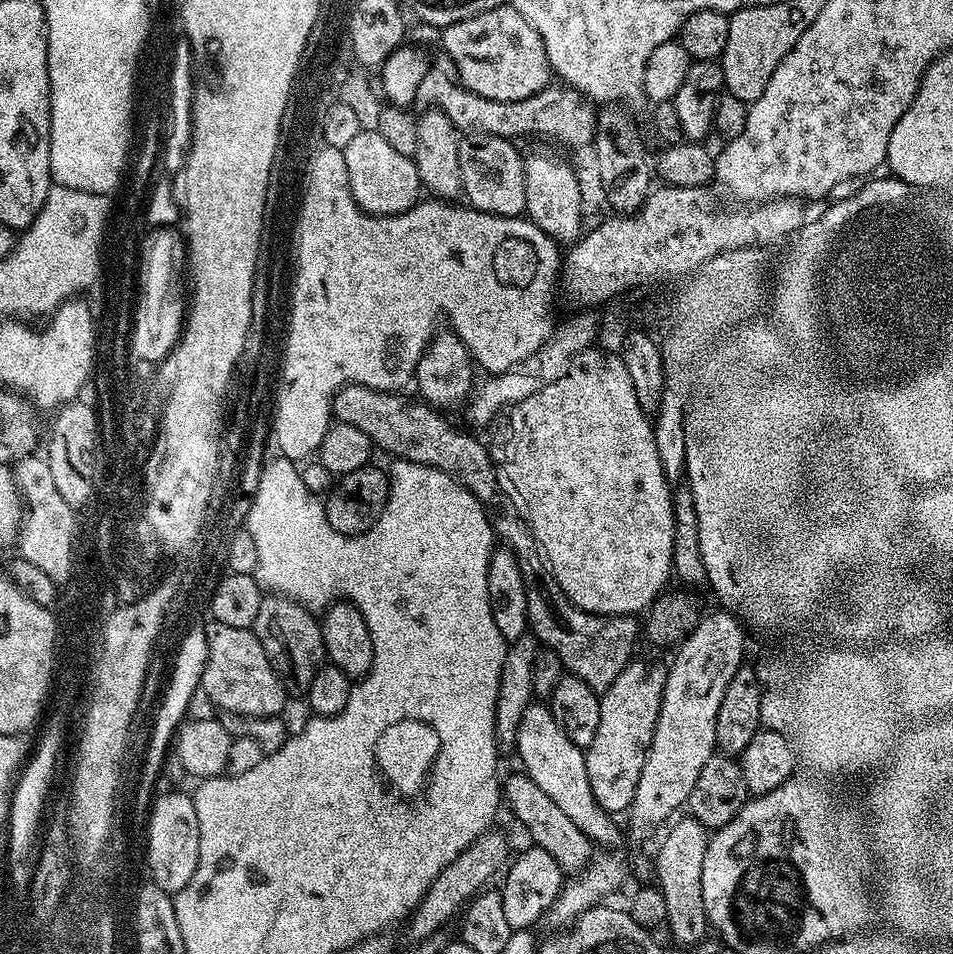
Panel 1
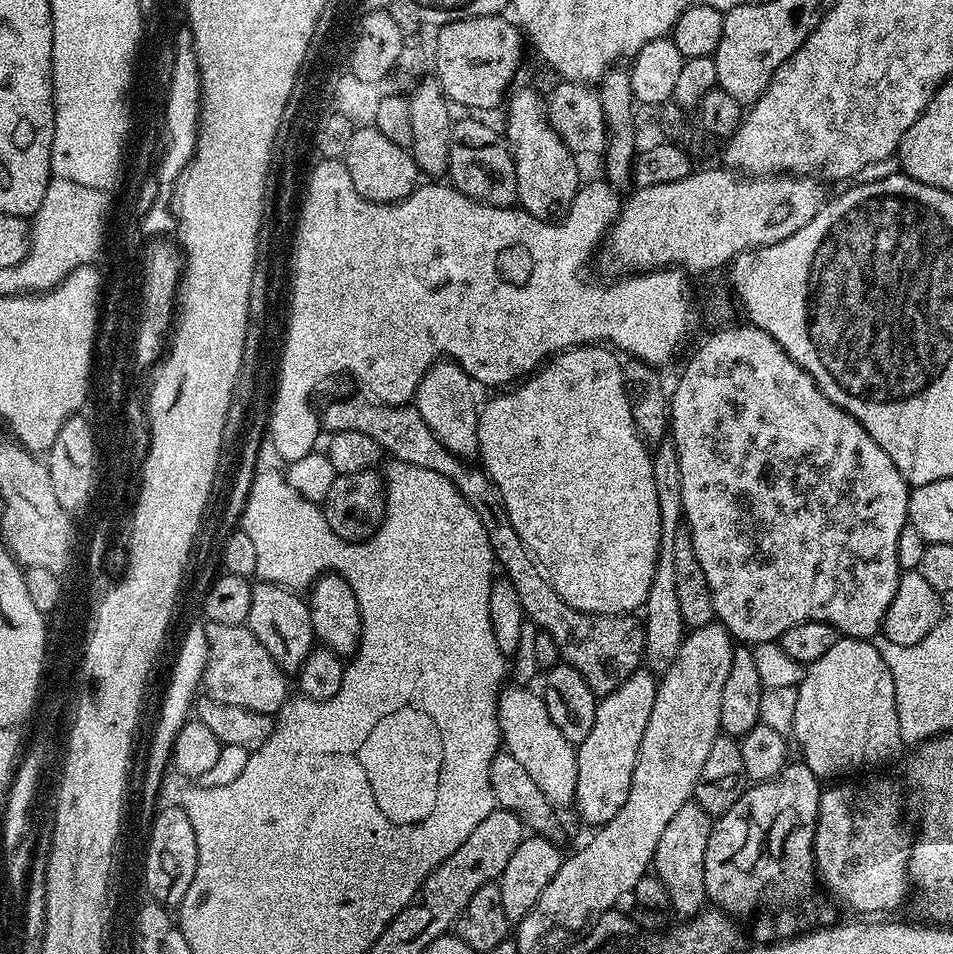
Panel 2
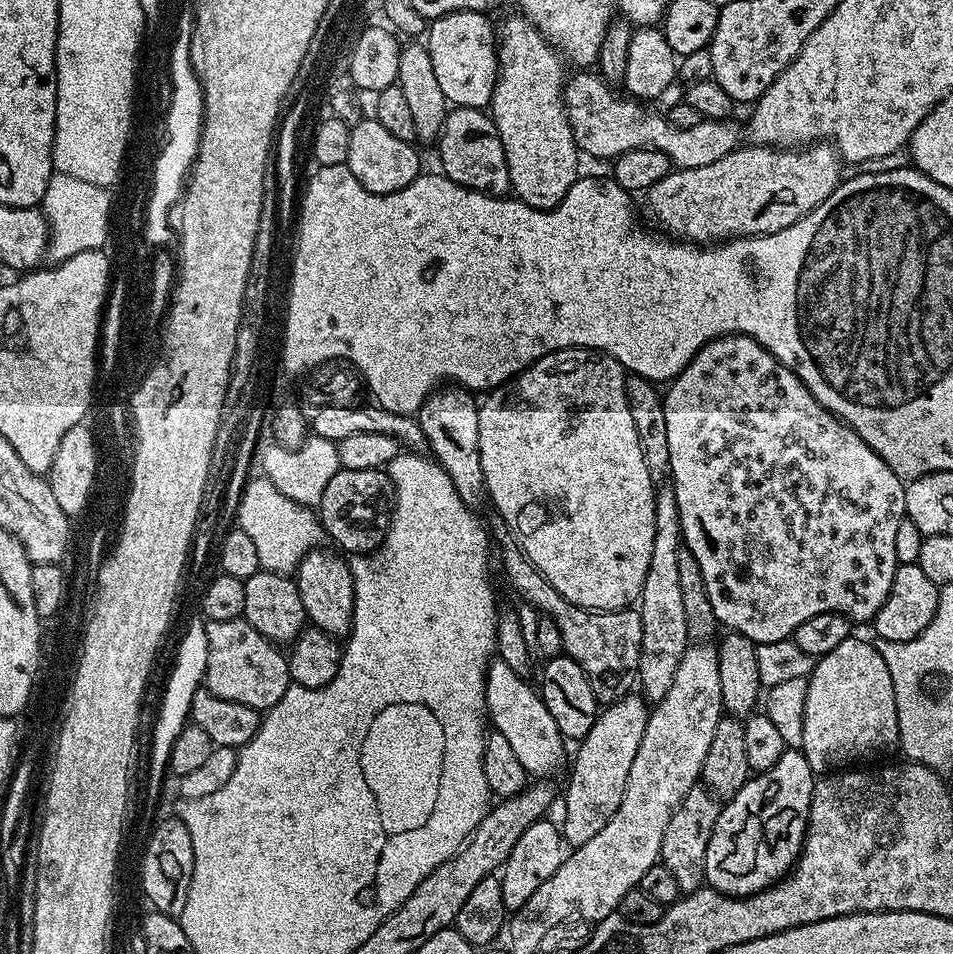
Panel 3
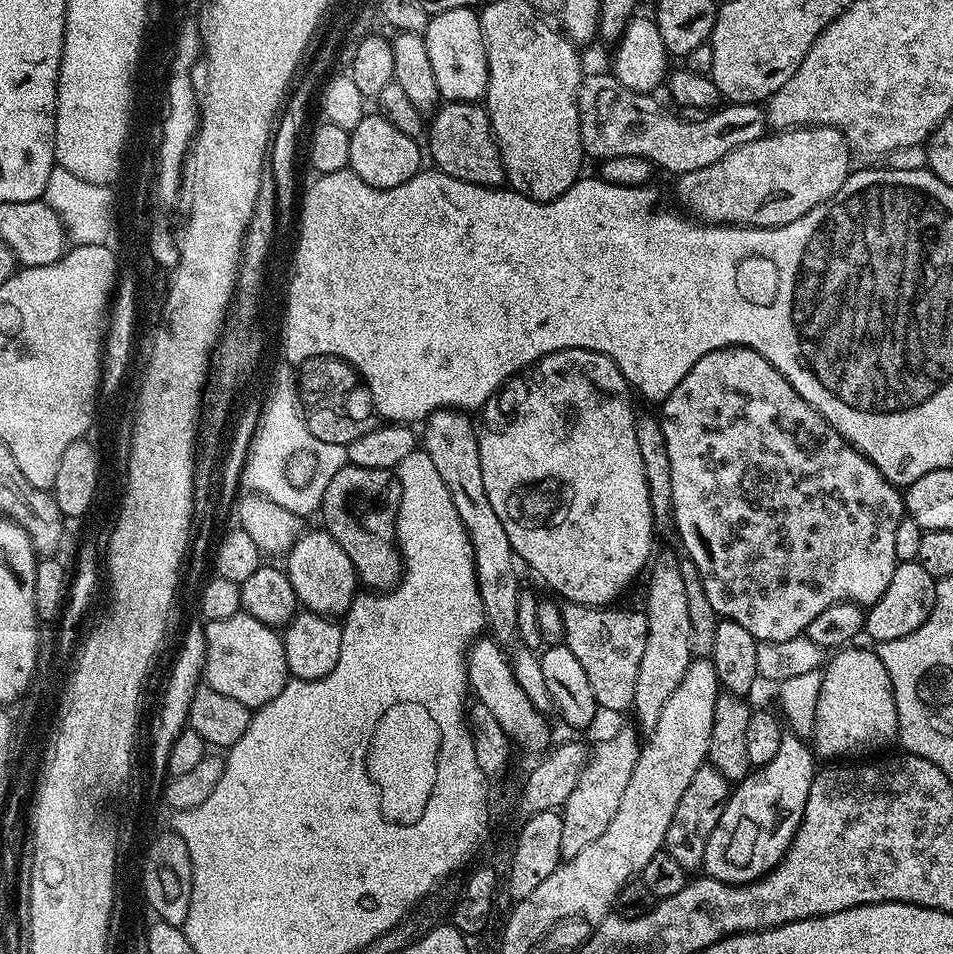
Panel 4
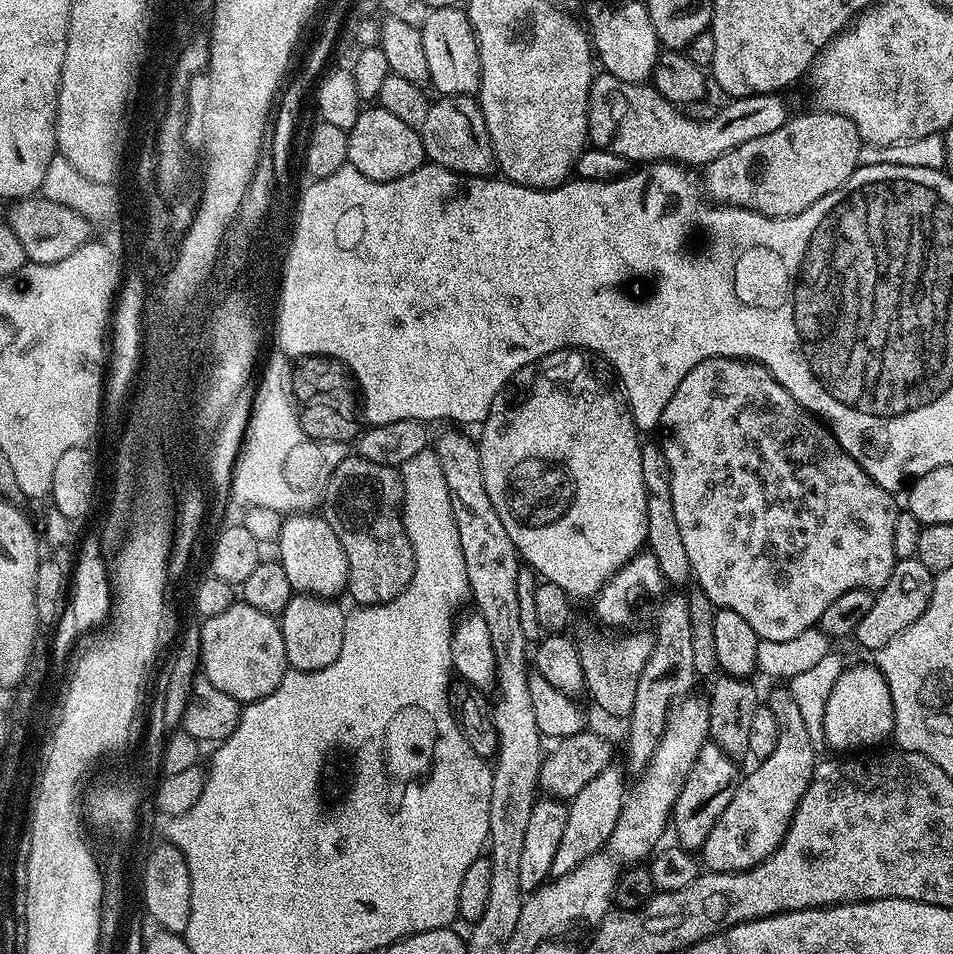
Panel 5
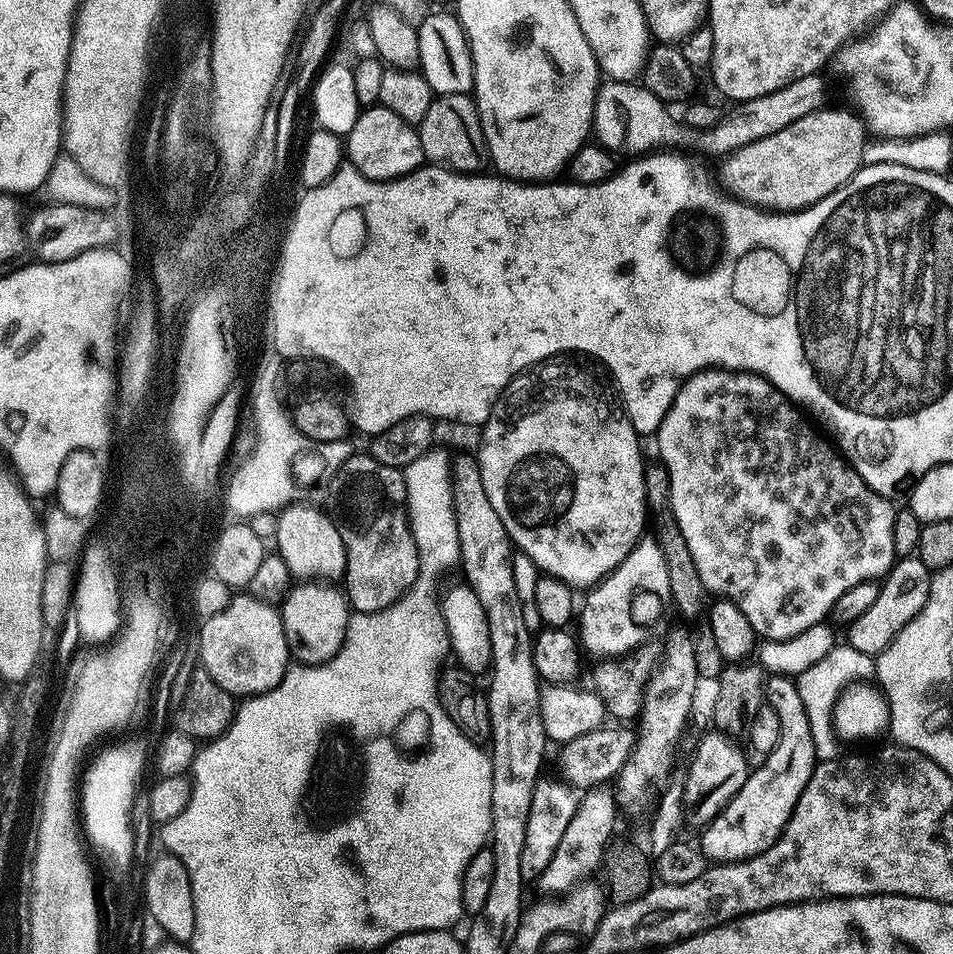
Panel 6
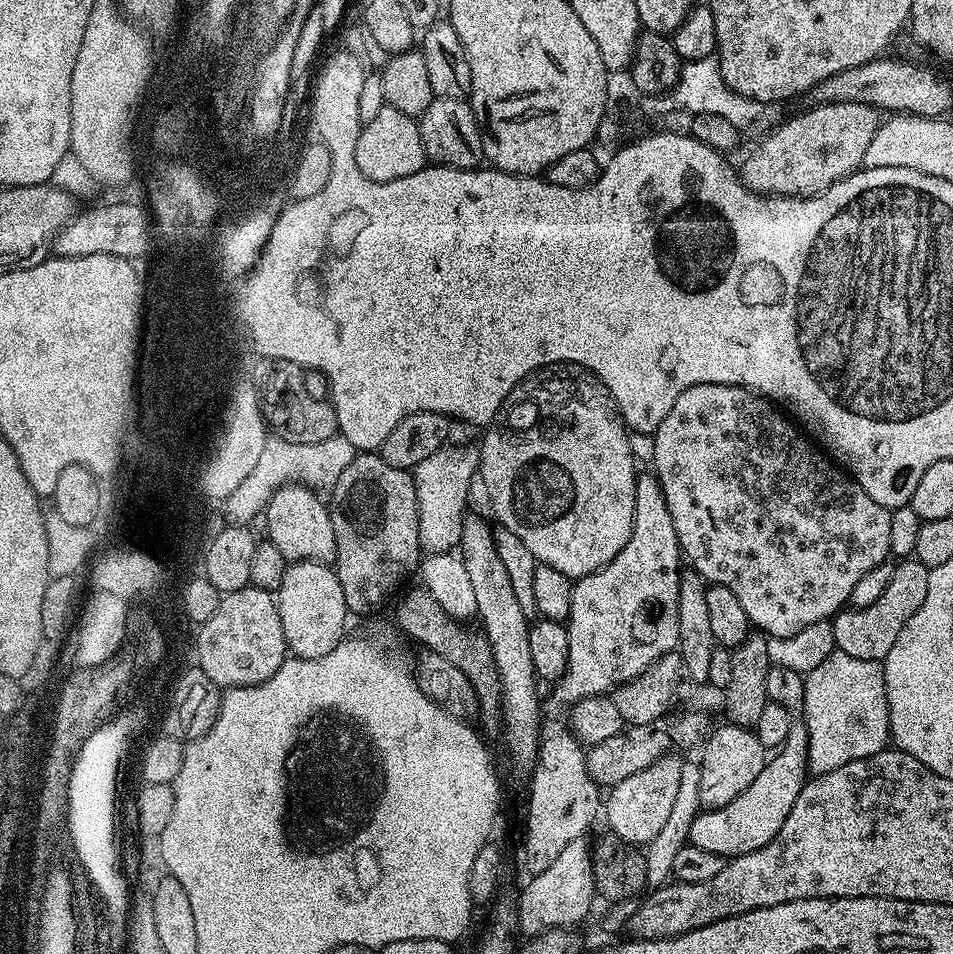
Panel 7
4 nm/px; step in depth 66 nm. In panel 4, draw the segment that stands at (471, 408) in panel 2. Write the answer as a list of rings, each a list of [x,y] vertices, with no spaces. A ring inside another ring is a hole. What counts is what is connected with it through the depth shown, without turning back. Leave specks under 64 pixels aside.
[[[440,408],[437,412],[431,412],[422,424],[422,450],[430,454],[434,470],[438,470],[442,482],[446,482],[454,510],[458,510],[458,518],[462,518],[462,526],[468,531],[474,554],[478,594],[482,598],[484,618],[490,635],[497,644],[508,646],[518,636],[518,602],[522,583],[516,577],[517,561],[510,546],[510,538],[506,538],[506,530],[502,522],[498,522],[498,514],[494,514],[490,498],[486,498],[486,485],[482,483],[478,428],[468,416],[471,415],[467,411],[454,408]]]

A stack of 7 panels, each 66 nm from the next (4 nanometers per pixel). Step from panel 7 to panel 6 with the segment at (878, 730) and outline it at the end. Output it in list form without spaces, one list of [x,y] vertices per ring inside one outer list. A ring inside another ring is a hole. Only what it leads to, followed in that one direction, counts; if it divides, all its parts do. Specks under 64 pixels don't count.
[[[840,642],[832,647],[824,658],[815,662],[814,666],[803,670],[795,677],[798,694],[802,697],[802,706],[806,706],[806,718],[810,718],[810,734],[814,738],[814,750],[820,760],[835,760],[838,756],[838,751],[836,752],[838,737],[832,720],[835,717],[834,708],[841,694],[857,682],[867,681],[873,672],[873,657],[862,654],[862,650],[854,650],[846,642]]]

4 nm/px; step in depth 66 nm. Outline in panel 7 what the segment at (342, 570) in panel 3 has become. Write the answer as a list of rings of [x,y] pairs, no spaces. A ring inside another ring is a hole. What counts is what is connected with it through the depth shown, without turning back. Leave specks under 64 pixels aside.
[[[287,483],[273,491],[267,499],[267,539],[282,550],[285,561],[319,560],[332,562],[336,559],[334,526],[328,513],[328,505],[315,491],[300,483]]]

